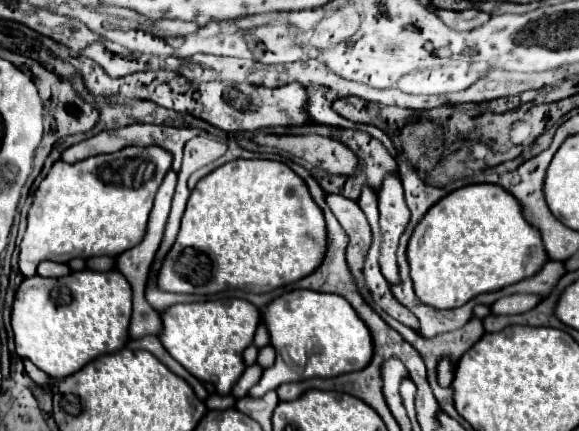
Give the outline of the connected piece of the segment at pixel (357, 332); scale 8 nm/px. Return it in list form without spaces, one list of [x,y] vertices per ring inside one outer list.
[[[294,289],[272,299],[262,309],[262,317],[270,335],[270,345],[276,351],[276,363],[262,373],[262,379],[250,389],[250,397],[262,397],[282,383],[304,381],[310,377],[336,377],[358,371],[370,363],[370,331],[338,295]]]

